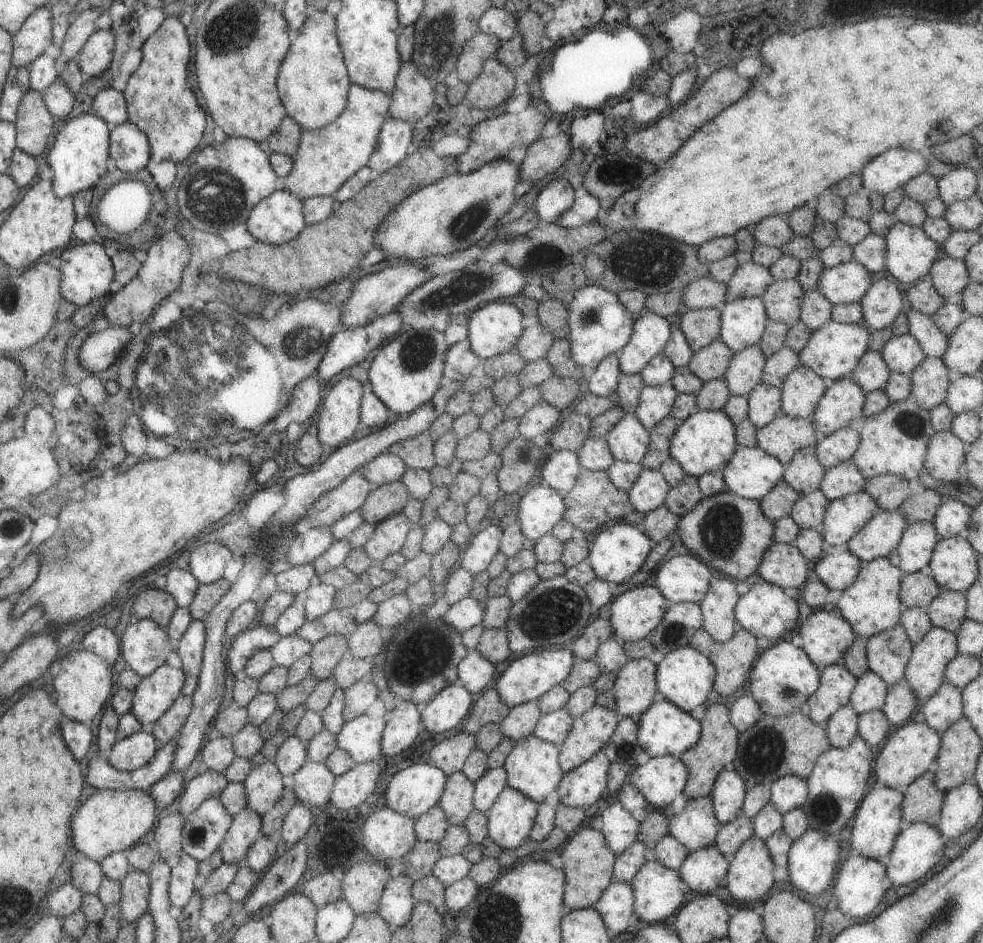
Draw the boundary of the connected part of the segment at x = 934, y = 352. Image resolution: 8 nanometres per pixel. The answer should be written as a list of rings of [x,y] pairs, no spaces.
[[[908,309],[906,312],[908,333],[915,338],[925,357],[942,358],[946,347],[946,334],[943,334],[930,316]]]

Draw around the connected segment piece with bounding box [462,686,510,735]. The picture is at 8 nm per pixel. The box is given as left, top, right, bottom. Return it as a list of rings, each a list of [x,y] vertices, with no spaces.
[[[489,686],[483,690],[483,694],[470,706],[462,732],[474,735],[487,723],[501,722],[509,709],[504,702],[501,702],[497,691],[492,686]]]

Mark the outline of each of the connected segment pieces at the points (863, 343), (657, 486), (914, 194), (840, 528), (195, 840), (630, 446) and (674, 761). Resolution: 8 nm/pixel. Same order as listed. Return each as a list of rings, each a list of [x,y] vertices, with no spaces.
[[[829,321],[812,331],[805,346],[798,352],[798,362],[809,367],[819,378],[827,382],[847,376],[859,357],[868,349],[869,332],[861,324],[845,324]]]
[[[641,469],[633,486],[626,492],[629,501],[628,508],[635,508],[641,514],[663,505],[670,486],[657,469]]]
[[[923,171],[912,176],[901,186],[905,196],[922,205],[926,216],[933,218],[942,217],[946,209],[946,205],[937,194],[936,179]]]
[[[863,490],[828,501],[819,534],[827,544],[843,544],[877,512],[877,507]]]
[[[216,798],[201,802],[183,821],[180,852],[197,862],[219,850],[232,818]]]
[[[625,414],[604,439],[614,461],[639,463],[648,447],[648,430],[633,416]]]
[[[661,755],[632,768],[627,780],[653,808],[667,811],[673,798],[682,792],[687,777],[688,770],[678,758]]]

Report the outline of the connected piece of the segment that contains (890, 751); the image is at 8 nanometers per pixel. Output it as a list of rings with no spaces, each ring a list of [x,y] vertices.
[[[910,721],[899,726],[889,737],[879,754],[873,759],[873,776],[877,784],[903,790],[911,781],[920,777],[935,760],[940,749],[940,735],[925,723]]]

